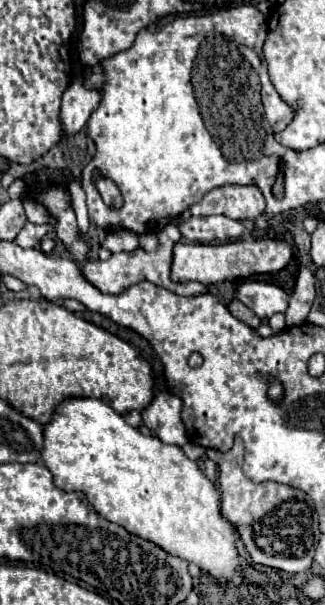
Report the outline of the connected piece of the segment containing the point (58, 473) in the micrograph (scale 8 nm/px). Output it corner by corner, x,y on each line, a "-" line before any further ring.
68,397
68,399
64,399
62,403
56,405
52,419
44,425
42,431
44,431
42,463
44,463
44,467
52,473
52,481
54,481
54,485
56,485
58,489
62,489
62,491
66,491
66,493
72,493
72,491
84,493
84,495
88,497
90,505
94,505
94,509
96,509
104,519
108,519
110,523
122,525
126,531
130,531
130,533
134,533
134,535
138,535
138,537
142,537
142,539
148,539
148,541
160,545
164,551
168,551
168,553
172,553
172,555
176,555
176,557
182,557
182,559
186,559
188,563
196,563
202,571
210,573
210,575
216,577
220,583
226,583
226,581
232,577
232,573
240,567
240,565
238,565
238,551
236,551
236,537
238,537
238,535
236,535
236,529
220,515
220,493
218,493
218,489
206,479
206,475
200,471
198,463
190,461
178,445
166,445
166,443
162,443
158,437
146,437
146,435
142,435
136,427
128,425
128,423
122,419
122,415
118,415
108,403
104,403
102,399
94,399
94,397

